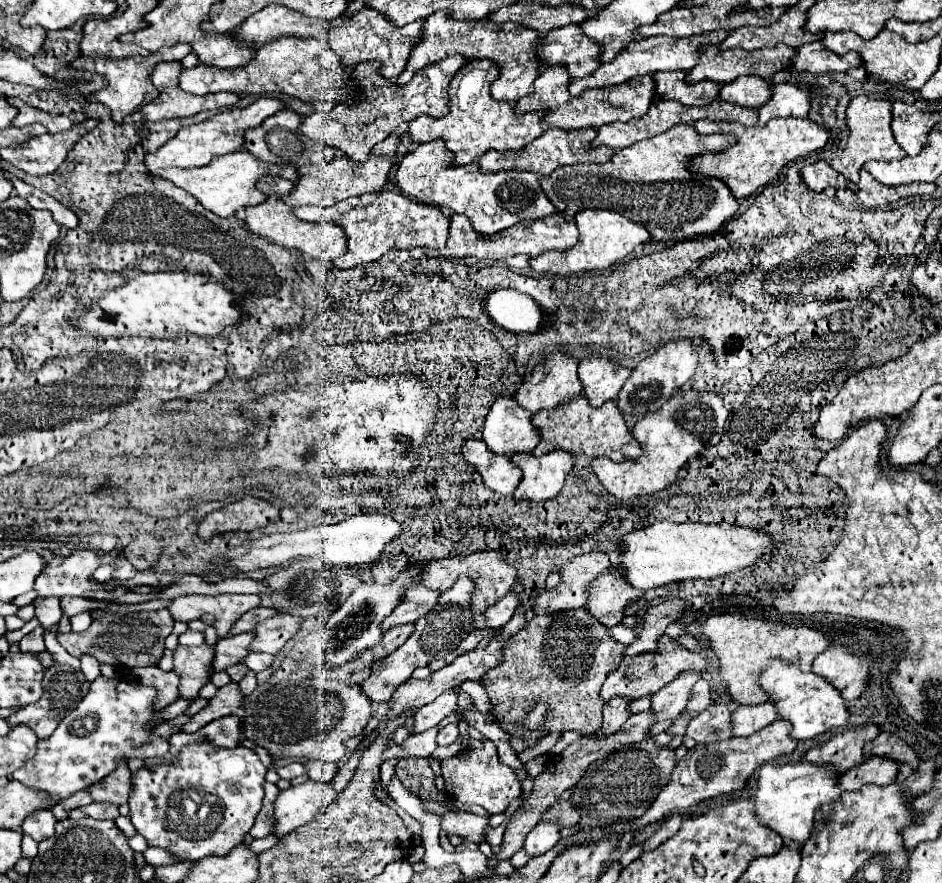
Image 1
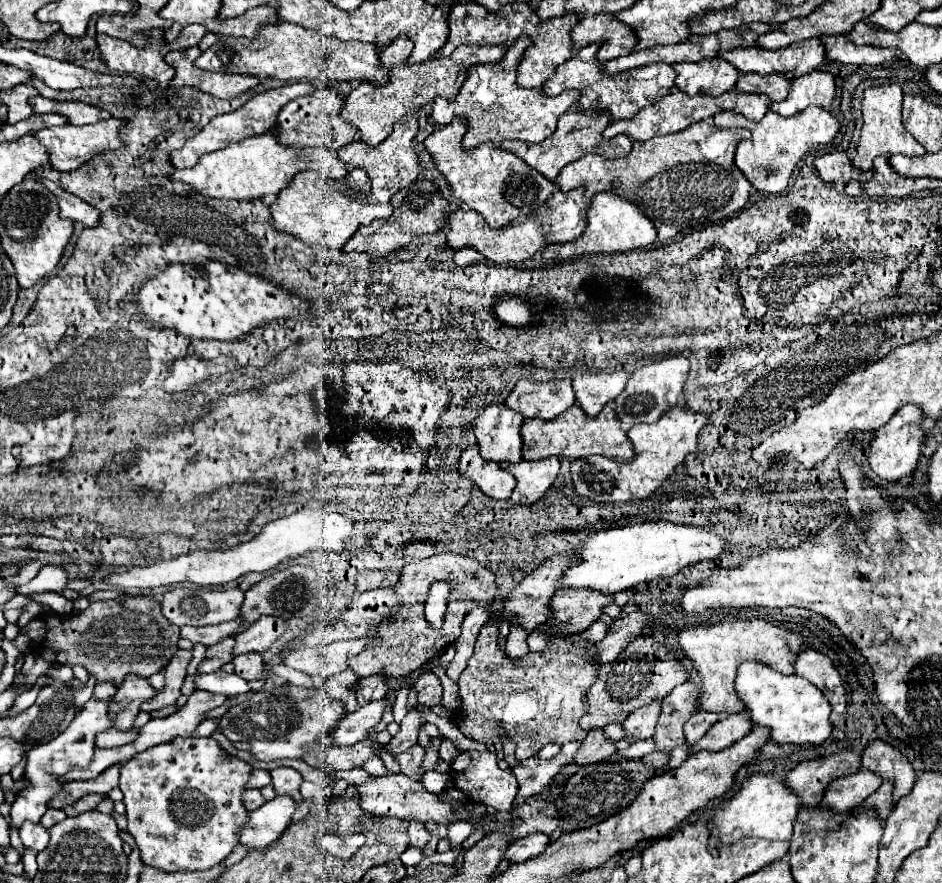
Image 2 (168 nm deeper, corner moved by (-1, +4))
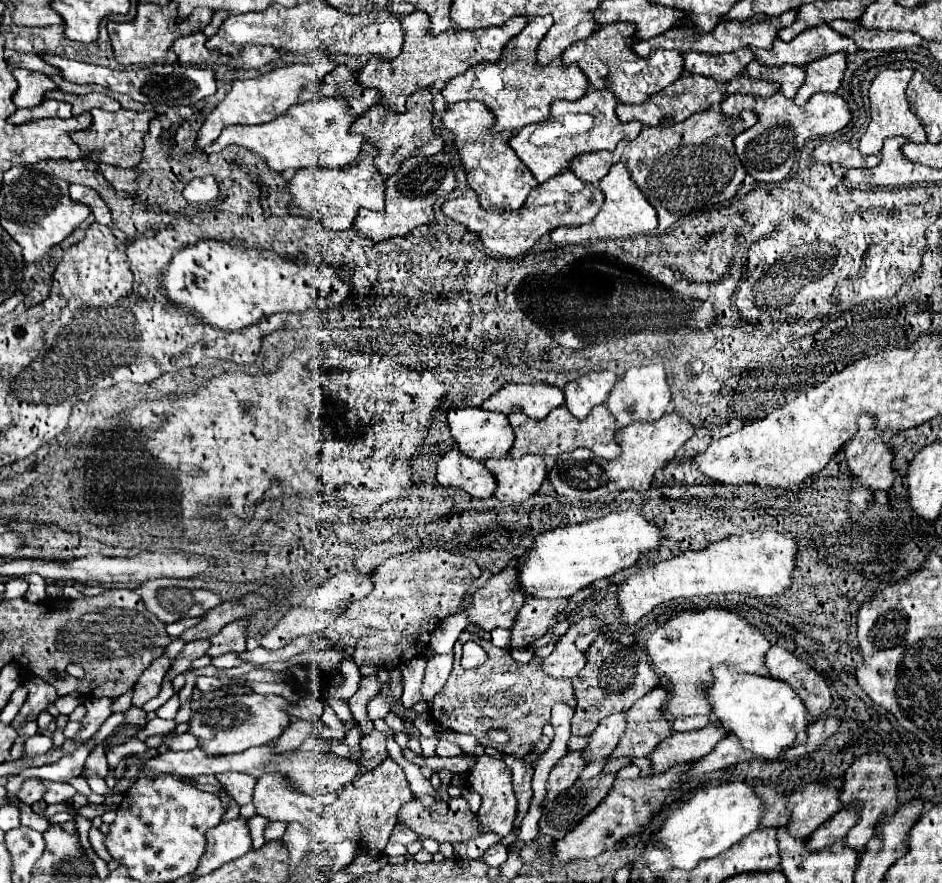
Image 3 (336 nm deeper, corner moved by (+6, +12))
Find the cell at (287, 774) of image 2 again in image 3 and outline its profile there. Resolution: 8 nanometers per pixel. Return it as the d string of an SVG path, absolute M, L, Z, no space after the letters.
M275 774L261 778L253 790L255 814L267 820L303 824L303 818L309 816L309 810L317 804L319 802L315 798L293 790L289 780Z

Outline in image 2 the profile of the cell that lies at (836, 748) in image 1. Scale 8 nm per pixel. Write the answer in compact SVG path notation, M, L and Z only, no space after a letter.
M842 750L826 758L814 758L800 762L786 778L788 786L800 790L801 808L812 808L820 804L828 784L844 774L854 774L860 770L860 752Z

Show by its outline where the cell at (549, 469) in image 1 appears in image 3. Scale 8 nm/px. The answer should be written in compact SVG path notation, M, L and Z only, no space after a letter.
M527 454L519 460L485 460L483 464L497 480L493 496L507 504L525 502L539 490L541 482L545 480L545 462L537 454Z

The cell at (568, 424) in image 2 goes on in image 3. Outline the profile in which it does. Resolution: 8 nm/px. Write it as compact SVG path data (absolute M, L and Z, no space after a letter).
M601 404L601 406L595 406L589 414L589 418L585 420L575 420L567 410L565 406L559 406L555 410L551 410L547 414L547 418L543 420L533 420L525 414L509 414L507 416L513 432L515 432L515 442L509 450L509 456L511 458L521 458L525 454L539 454L539 456L559 456L563 452L569 452L569 450L575 450L575 448L589 448L593 454L601 456L601 458L607 458L607 460L613 460L621 454L621 448L617 446L615 442L615 432L617 432L617 424L615 424L615 418L613 414L609 414L607 406Z

